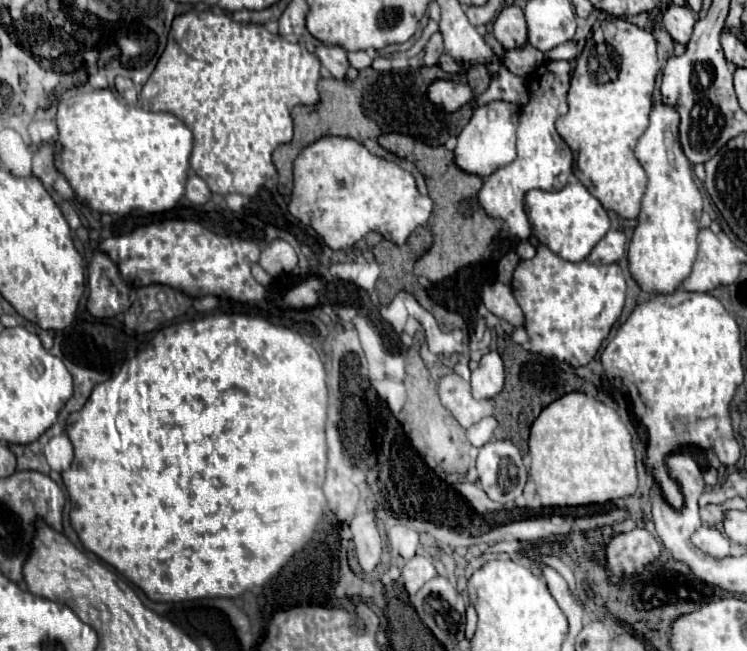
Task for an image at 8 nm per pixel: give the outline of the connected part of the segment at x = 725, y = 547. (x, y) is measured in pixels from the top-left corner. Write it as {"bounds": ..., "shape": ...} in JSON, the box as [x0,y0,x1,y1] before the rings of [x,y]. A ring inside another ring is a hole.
{"bounds":[691,527,731,557],"shape":[[[701,527],[693,533],[691,541],[707,555],[713,555],[713,557],[727,557],[731,555],[729,549],[731,549],[731,543],[727,539],[727,535],[723,535],[719,529],[715,527]]]}

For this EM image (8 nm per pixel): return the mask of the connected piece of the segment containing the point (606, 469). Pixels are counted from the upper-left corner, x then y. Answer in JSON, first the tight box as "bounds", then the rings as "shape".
{"bounds":[529,391,637,507],"shape":[[[573,391],[555,399],[539,413],[539,417],[531,425],[529,457],[531,457],[529,477],[535,483],[541,503],[545,507],[567,507],[567,505],[577,507],[577,505],[605,503],[629,497],[637,489],[635,451],[625,423],[621,421],[615,409],[597,399],[589,399],[581,391]]]}

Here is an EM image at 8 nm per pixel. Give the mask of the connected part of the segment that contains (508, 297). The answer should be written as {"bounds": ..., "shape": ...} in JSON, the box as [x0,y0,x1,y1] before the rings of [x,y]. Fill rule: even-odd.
{"bounds":[483,281,523,327],"shape":[[[501,281],[485,285],[483,287],[483,303],[493,315],[505,319],[513,327],[523,327],[523,311],[519,307],[519,303],[515,301],[509,285],[505,285]]]}

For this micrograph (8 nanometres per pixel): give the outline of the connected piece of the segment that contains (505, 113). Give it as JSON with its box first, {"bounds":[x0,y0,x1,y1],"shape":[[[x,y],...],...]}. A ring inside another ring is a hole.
{"bounds":[455,101,519,177],"shape":[[[491,101],[487,105],[477,107],[471,121],[463,127],[463,131],[457,137],[457,147],[455,147],[457,165],[467,173],[489,177],[495,169],[505,167],[516,159],[517,127],[511,119],[517,119],[517,113],[519,113],[519,107],[505,101]]]}

